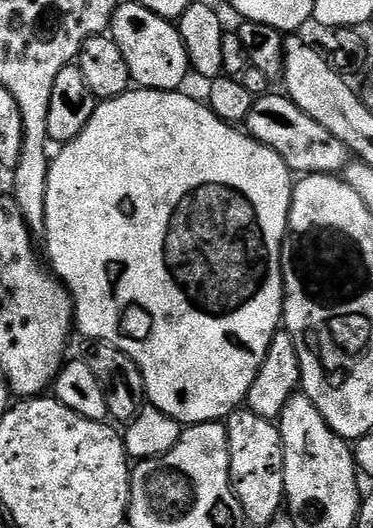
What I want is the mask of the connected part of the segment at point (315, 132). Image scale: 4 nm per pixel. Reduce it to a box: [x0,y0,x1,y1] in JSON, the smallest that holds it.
[244,93,352,175]

